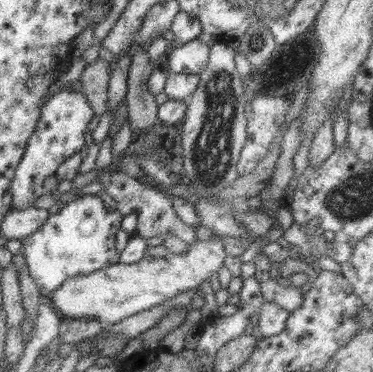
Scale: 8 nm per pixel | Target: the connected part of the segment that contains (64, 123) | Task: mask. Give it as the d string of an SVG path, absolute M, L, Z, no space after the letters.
M63 89L47 100L41 108L41 114L34 133L14 172L11 184L13 202L11 210L25 210L33 207L34 201L43 194L44 179L58 170L66 158L76 152L86 150L86 128L94 118L94 112L82 93Z

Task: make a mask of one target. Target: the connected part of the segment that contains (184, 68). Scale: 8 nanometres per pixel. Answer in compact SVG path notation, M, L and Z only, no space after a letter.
M194 38L187 43L179 43L169 48L166 70L179 74L200 75L209 61L209 45Z

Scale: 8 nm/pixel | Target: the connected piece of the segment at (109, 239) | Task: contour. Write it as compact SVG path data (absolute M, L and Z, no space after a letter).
M73 196L67 197L67 201L62 210L55 214L49 214L47 220L36 232L22 239L21 248L26 255L26 267L28 267L30 277L34 279L39 293L43 297L46 297L50 292L54 292L54 290L58 290L65 280L102 270L107 266L118 263L120 258L116 250L116 232L118 232L119 224L122 224L125 217L117 210L113 212L108 210L100 196Z

